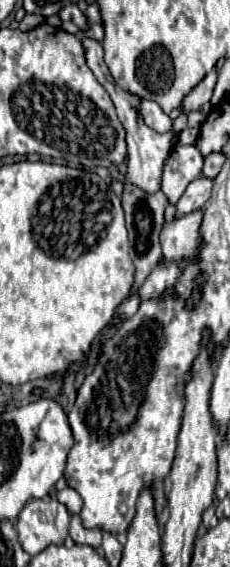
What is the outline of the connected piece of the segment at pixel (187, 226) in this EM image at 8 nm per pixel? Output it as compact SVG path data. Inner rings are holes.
M167 206L165 210L165 226L161 230L161 248L165 262L183 262L193 258L199 248L199 226L201 226L201 210L187 214L175 220L175 206Z

